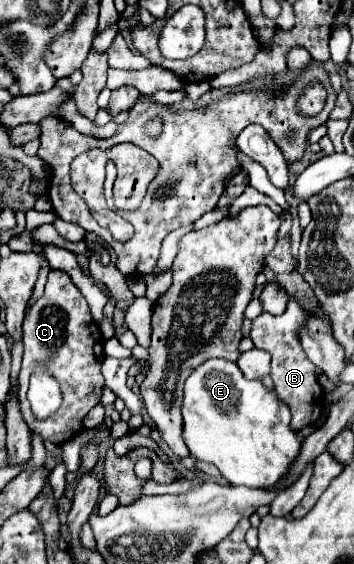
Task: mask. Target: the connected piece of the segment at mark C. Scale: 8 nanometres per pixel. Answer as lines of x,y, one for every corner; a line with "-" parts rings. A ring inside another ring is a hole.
52,269
48,273
44,295
28,309
24,317
22,333
24,333
24,359
22,359
20,389
18,389
22,417
26,425
32,431
36,431
42,439
50,439
52,443
62,445
84,429
82,419
94,405
100,403
100,395
104,387
104,377
100,373
100,365
104,361
104,351
102,351
104,339
102,339
100,327
92,319
86,299
78,291
78,287
70,281
70,277
64,271
-
38,363
46,365
48,373
60,383
60,391
62,391
60,409
44,421
32,415
30,403
26,399
30,373

